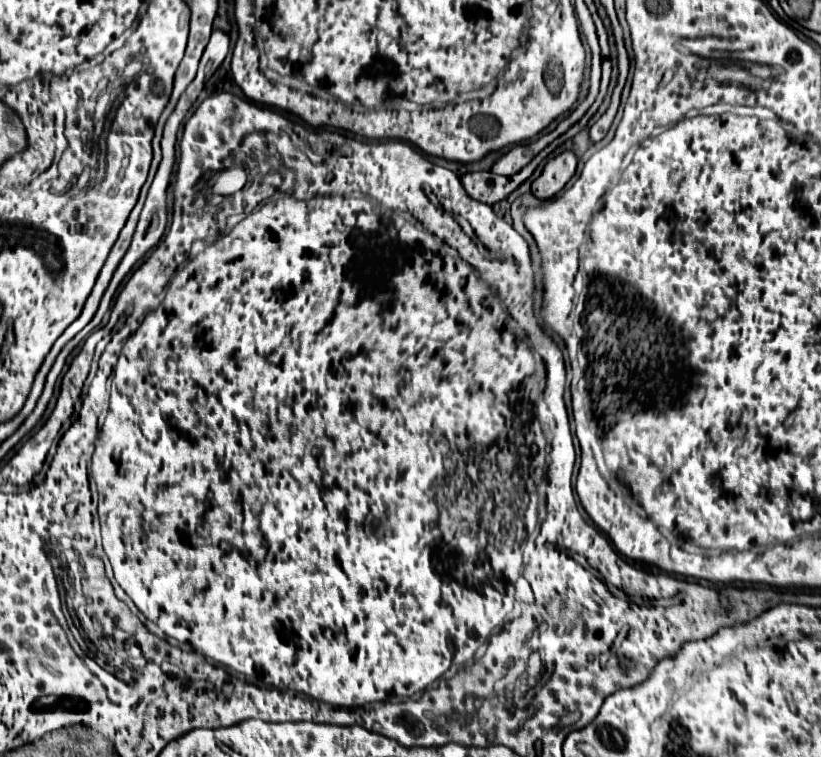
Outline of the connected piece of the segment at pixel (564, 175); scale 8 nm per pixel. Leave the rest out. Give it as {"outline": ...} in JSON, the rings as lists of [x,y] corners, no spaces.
{"outline":[[[565,151],[561,155],[557,155],[555,159],[551,159],[543,173],[531,183],[531,191],[535,197],[539,199],[549,199],[555,193],[559,193],[565,183],[573,177],[577,167],[577,157],[573,151]]]}

